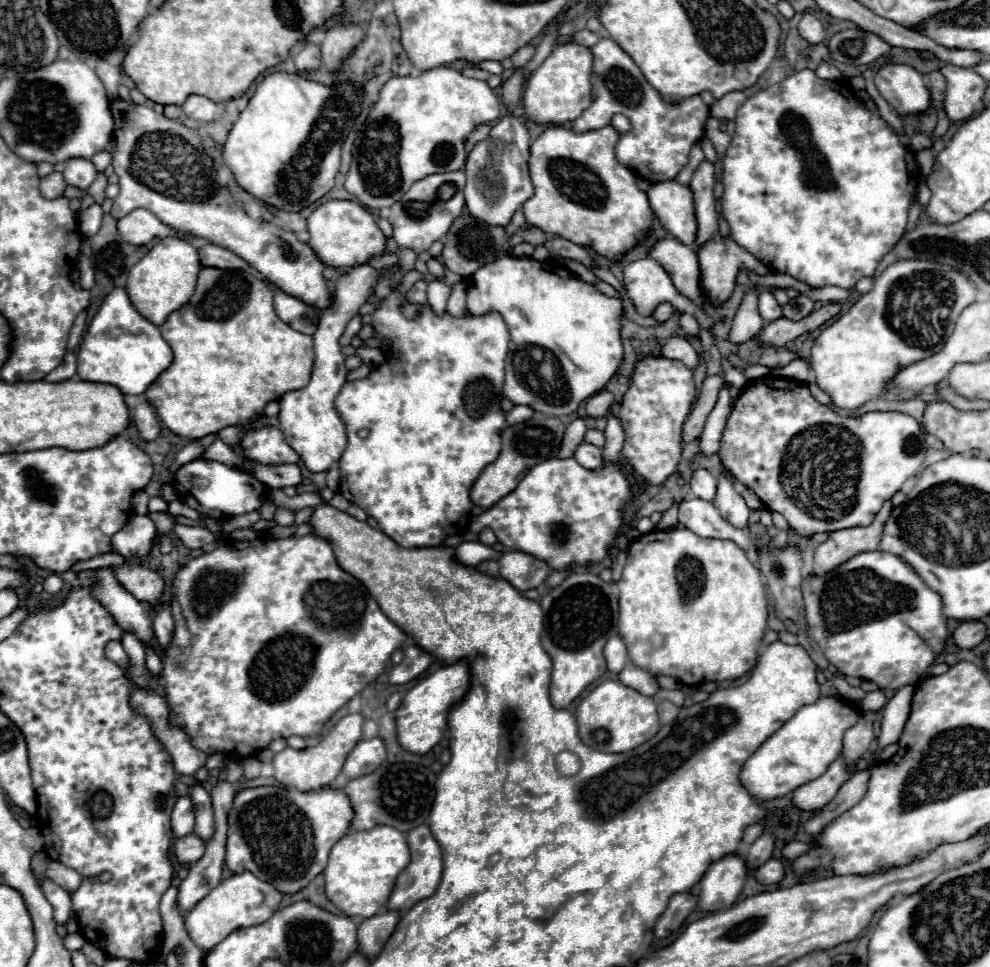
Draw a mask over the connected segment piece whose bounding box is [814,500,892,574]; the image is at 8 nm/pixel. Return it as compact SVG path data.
M886 500L872 524L830 532L828 540L822 542L814 552L814 574L826 574L828 570L840 566L840 562L846 562L860 552L876 550L882 538L882 528L890 514L892 502Z

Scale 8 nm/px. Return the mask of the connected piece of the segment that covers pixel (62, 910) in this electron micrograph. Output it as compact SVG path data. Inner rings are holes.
M44 880L42 890L48 898L48 902L54 908L54 920L58 924L66 924L72 912L72 902L70 902L70 894L66 890L62 890L58 884L54 884L52 880Z

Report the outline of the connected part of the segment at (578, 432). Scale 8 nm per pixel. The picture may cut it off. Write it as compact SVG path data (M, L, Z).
M576 418L574 422L570 422L566 428L566 434L564 434L558 458L572 458L576 446L580 442L584 442L584 434L586 434L586 424L582 418Z

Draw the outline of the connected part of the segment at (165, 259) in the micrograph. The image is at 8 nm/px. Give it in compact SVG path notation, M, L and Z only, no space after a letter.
M162 238L128 274L126 292L132 306L136 306L136 310L148 318L148 322L160 326L168 314L176 312L180 306L184 306L184 302L188 302L192 290L196 288L200 268L196 246L178 238Z

